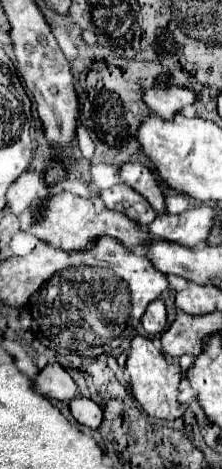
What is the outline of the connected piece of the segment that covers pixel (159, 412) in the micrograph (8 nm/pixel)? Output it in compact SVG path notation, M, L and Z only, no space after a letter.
M143 335L133 337L129 357L127 357L127 371L133 379L133 397L139 401L139 405L143 407L143 411L149 417L173 421L183 415L177 395L179 395L179 383L185 377L185 373L179 365L169 363L167 355L161 349L157 349L151 339L147 339Z

